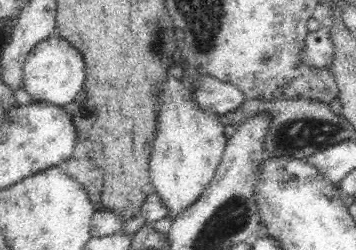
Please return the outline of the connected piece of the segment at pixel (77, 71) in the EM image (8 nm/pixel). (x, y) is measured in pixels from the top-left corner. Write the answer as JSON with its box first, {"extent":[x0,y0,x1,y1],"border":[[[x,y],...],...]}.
{"extent":[23,34,85,106],"border":[[[56,34],[36,44],[23,66],[23,87],[31,102],[66,106],[76,100],[85,80],[85,62],[79,50]]]}

